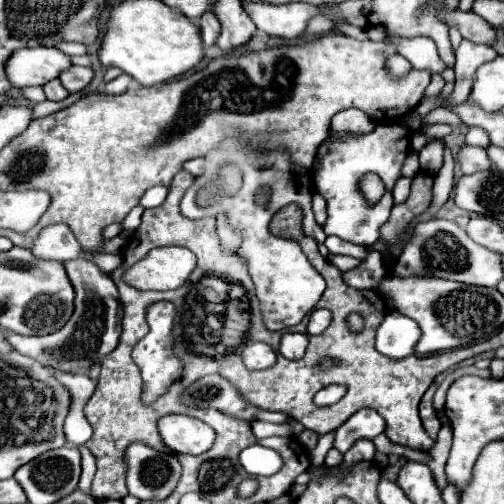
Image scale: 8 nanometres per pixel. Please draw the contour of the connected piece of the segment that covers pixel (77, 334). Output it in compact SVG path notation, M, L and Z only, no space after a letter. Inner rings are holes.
M76 258L72 262L64 262L64 268L76 292L74 314L64 324L64 328L48 336L18 336L14 332L4 332L4 336L20 354L30 356L44 366L52 366L64 372L86 372L92 364L102 362L102 358L118 346L122 332L118 288L94 260Z

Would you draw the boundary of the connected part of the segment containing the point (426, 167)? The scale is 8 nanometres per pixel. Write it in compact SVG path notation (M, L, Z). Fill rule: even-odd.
M432 140L428 142L422 150L420 150L420 166L424 172L436 176L438 170L442 168L442 154L444 154L444 144L440 140Z

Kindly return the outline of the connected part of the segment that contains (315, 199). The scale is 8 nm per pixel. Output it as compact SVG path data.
M318 192L312 194L312 210L314 210L316 222L324 224L326 222L326 202L324 202L324 198Z

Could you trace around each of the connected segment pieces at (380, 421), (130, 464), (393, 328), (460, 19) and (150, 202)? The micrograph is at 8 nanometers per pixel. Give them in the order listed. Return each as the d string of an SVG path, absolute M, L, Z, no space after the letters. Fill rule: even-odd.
M362 408L352 414L342 426L338 426L338 430L334 430L334 448L344 454L356 440L372 440L382 434L384 426L384 418L376 410Z
M134 442L126 454L126 486L140 500L164 500L176 488L180 462L172 452L152 450L148 444Z
M389 310L376 332L376 350L388 358L400 360L414 354L418 340L420 326L397 310Z
M454 10L454 12L448 12L444 14L444 22L448 26L456 24L460 34L466 36L468 40L472 42L482 42L482 44L492 44L494 40L494 30L488 26L488 22L480 16L476 16L474 12L460 12L460 10Z
M154 186L148 189L140 199L140 205L145 209L160 206L166 199L169 189L164 186Z

